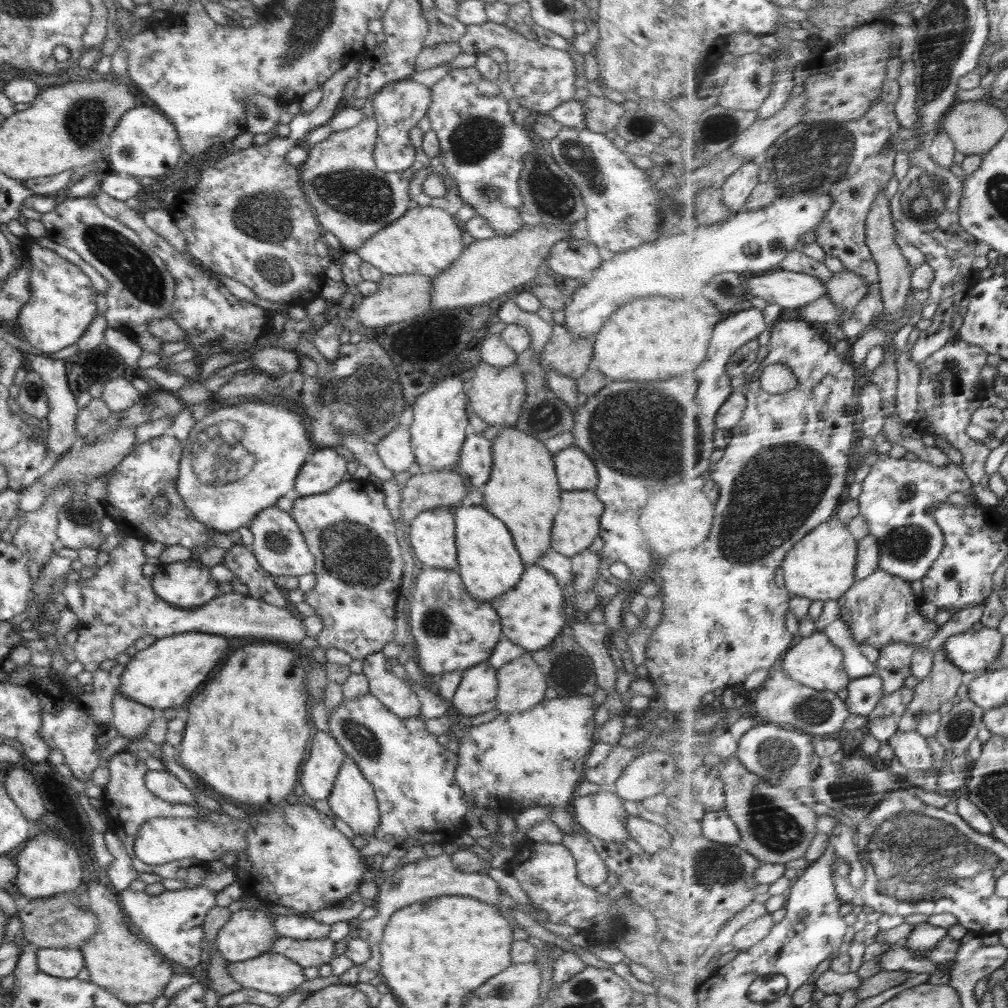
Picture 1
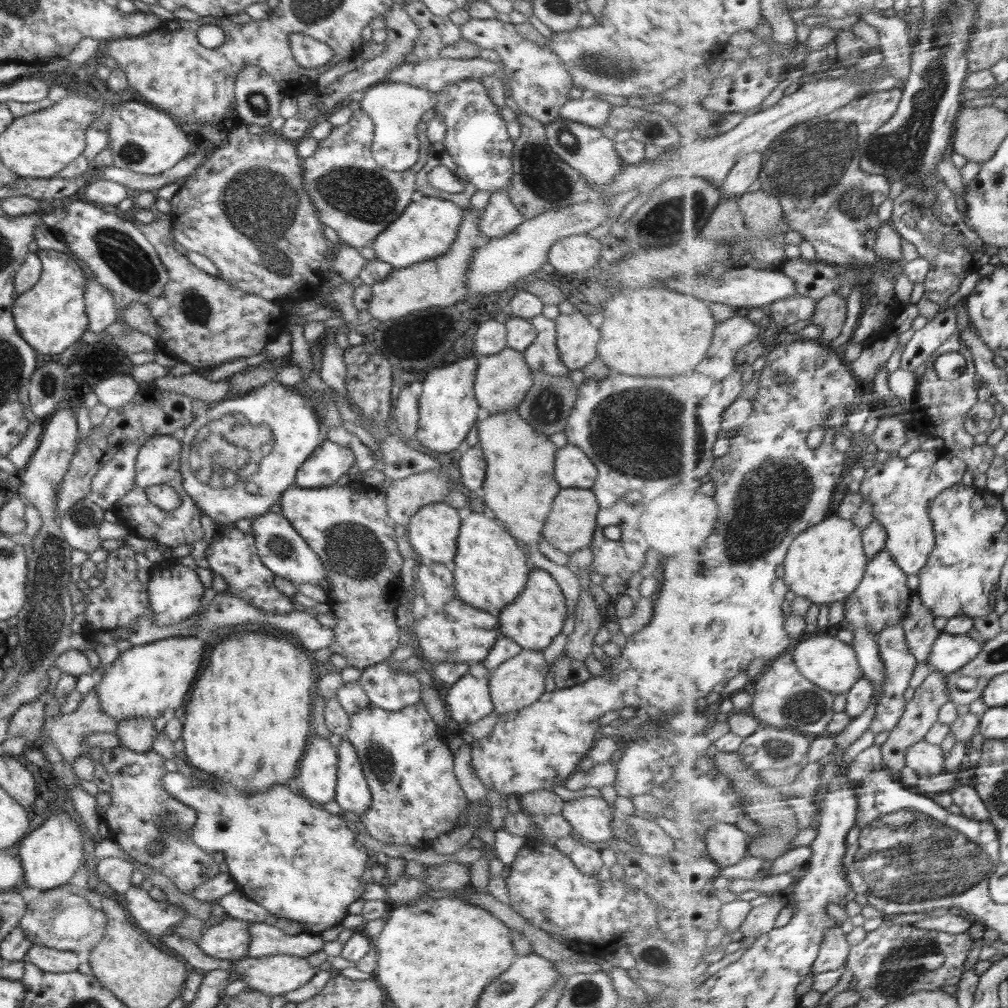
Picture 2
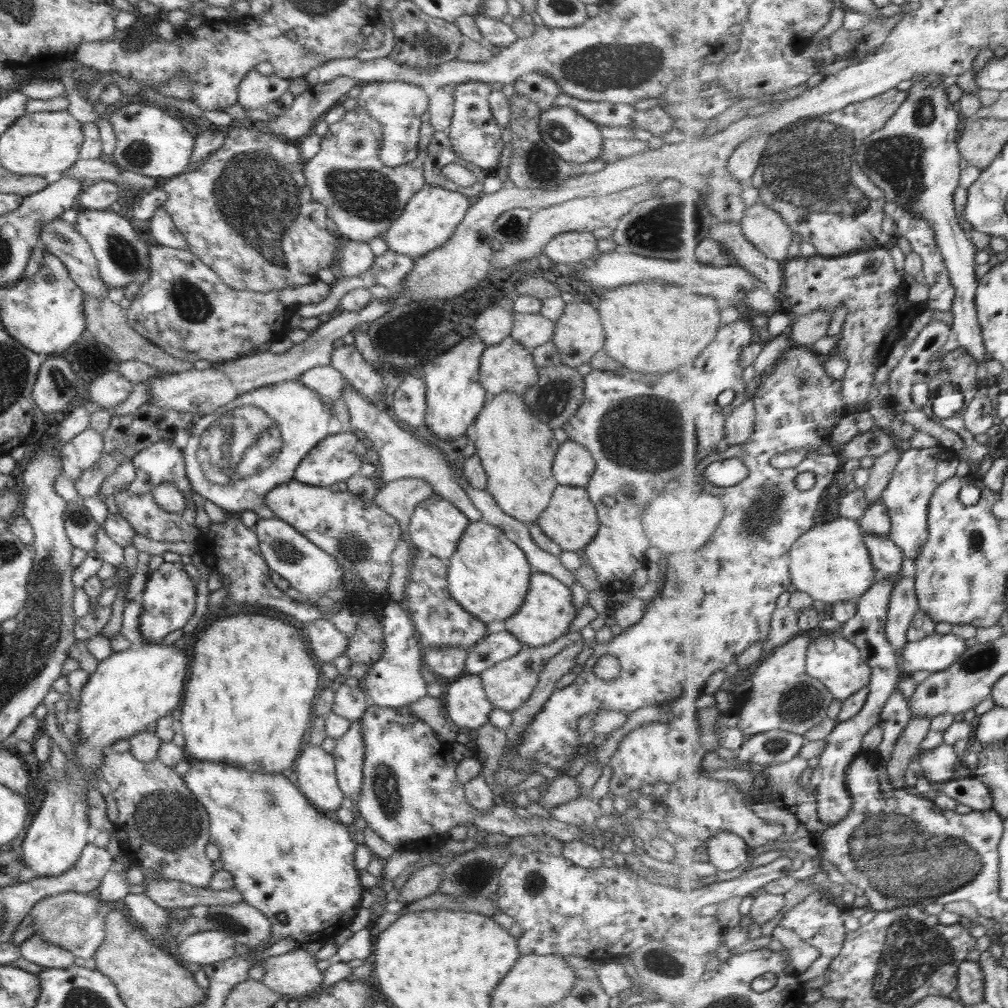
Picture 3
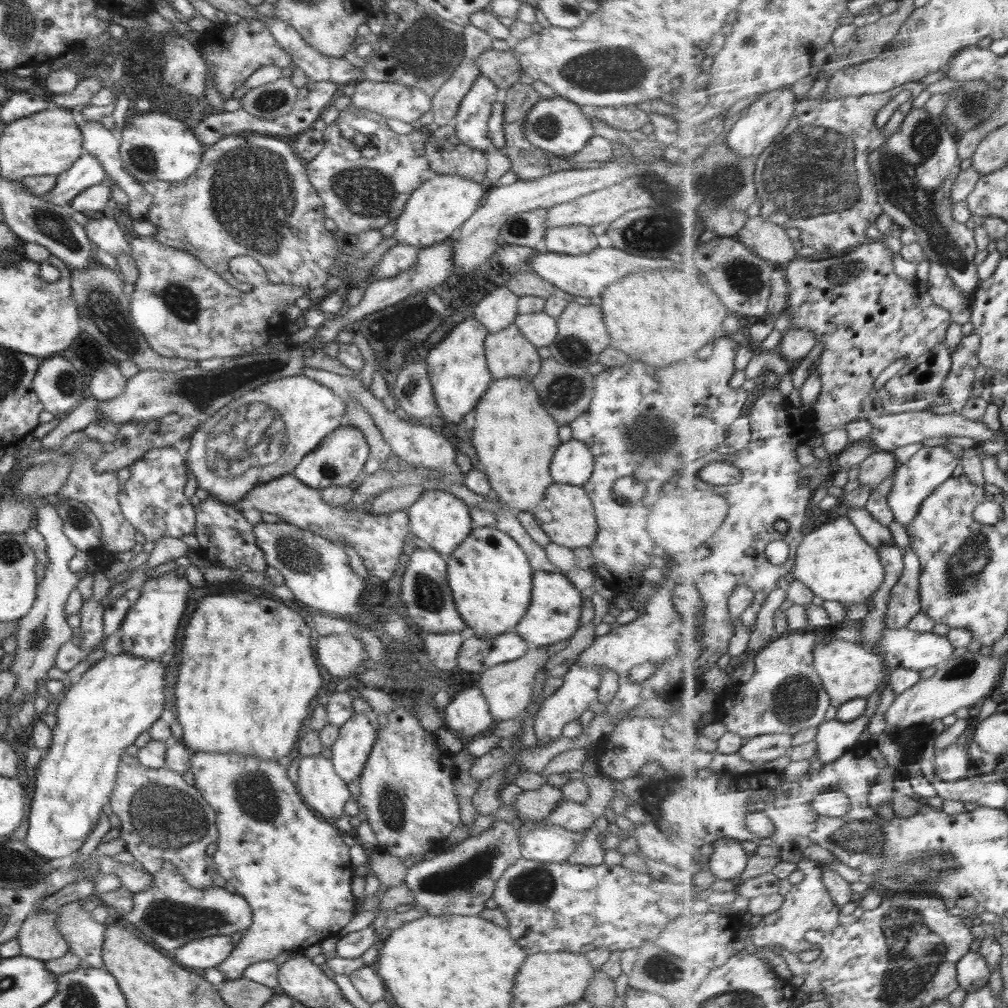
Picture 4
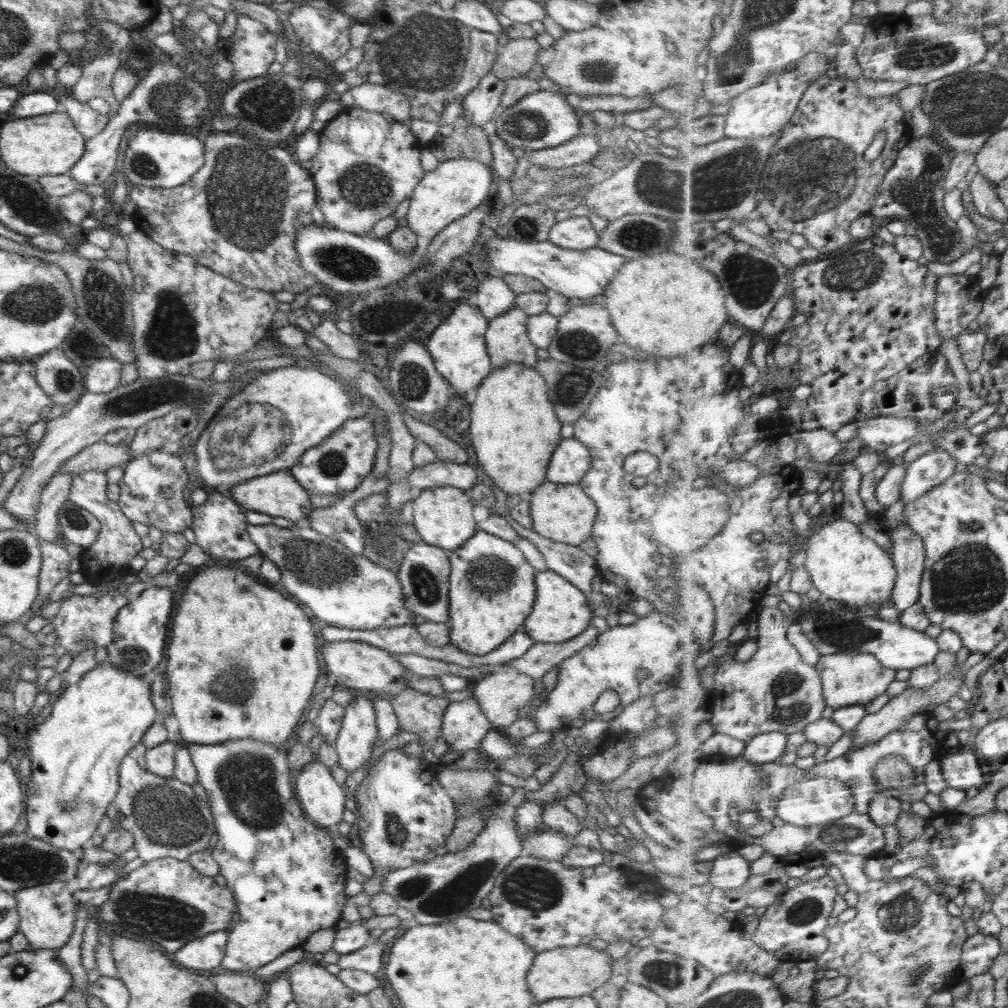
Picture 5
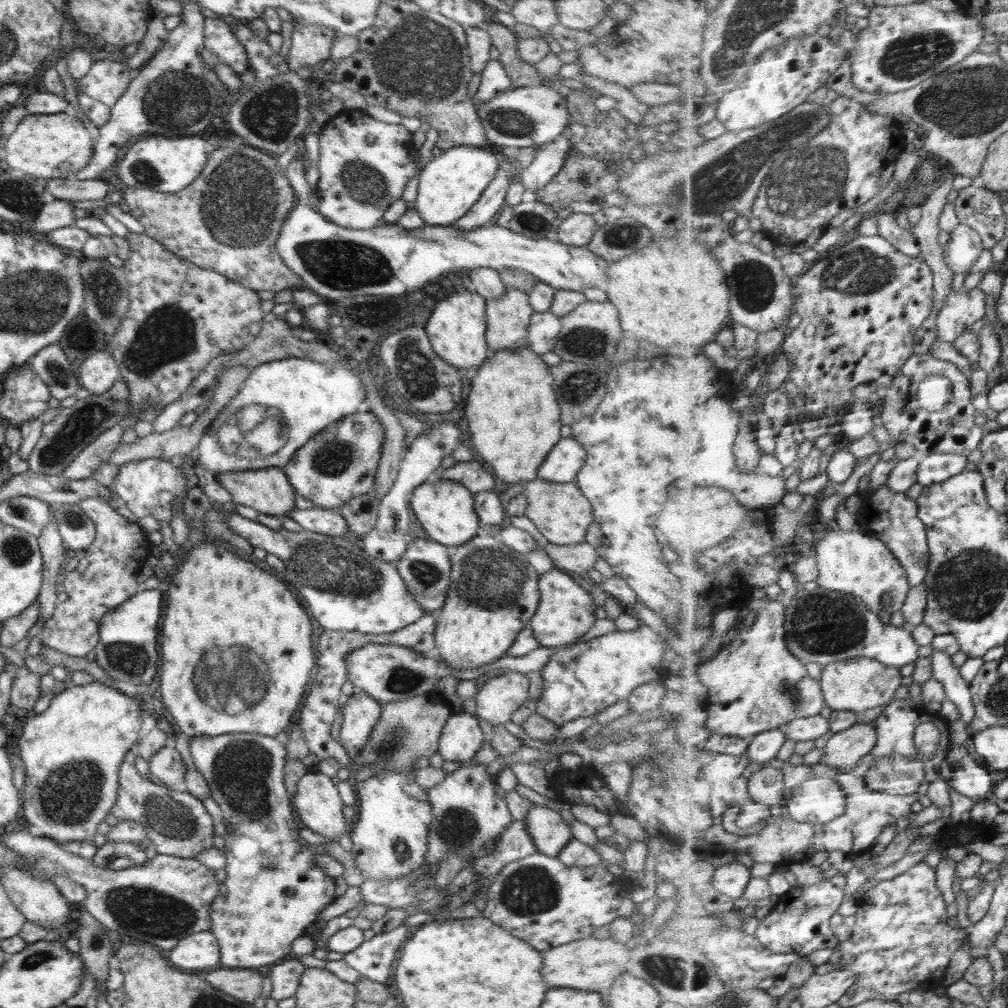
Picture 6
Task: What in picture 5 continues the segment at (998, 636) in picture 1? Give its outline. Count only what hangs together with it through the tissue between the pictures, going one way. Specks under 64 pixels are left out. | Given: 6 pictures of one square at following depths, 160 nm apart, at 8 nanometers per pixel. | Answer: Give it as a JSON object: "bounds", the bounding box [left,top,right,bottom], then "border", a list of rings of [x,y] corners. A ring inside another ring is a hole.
{"bounds":[799,595,942,670],"border":[[[824,595],[818,601],[809,602],[804,606],[799,621],[803,633],[812,641],[821,656],[841,652],[844,654],[870,653],[876,654],[887,667],[896,670],[905,668],[914,670],[919,666],[932,664],[942,651],[938,639],[913,627],[905,626],[901,620],[886,621],[877,615],[860,618],[856,606]]]}

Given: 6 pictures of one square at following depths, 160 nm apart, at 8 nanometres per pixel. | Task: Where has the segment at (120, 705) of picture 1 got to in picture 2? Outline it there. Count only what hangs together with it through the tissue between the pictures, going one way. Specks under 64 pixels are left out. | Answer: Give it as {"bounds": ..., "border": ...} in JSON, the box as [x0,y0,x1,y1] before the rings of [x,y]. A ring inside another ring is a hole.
{"bounds":[117,718,158,752],"border":[[[127,718],[119,721],[117,734],[122,747],[134,752],[148,752],[158,732],[151,718]]]}

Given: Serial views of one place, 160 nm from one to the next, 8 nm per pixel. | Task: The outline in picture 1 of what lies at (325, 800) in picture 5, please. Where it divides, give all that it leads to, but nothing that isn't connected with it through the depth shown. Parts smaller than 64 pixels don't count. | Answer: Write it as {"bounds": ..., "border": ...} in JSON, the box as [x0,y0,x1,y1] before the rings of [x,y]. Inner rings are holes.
{"bounds":[302,731,346,802],"border":[[[314,731],[315,737],[310,750],[310,758],[302,766],[302,784],[309,802],[326,800],[331,793],[340,768],[346,760],[345,752],[330,731]]]}

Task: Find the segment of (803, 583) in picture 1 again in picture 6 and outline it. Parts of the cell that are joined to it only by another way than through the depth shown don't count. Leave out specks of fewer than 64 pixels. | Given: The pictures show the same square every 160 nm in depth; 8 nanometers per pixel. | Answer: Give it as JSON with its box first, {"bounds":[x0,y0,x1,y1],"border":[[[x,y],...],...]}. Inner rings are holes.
{"bounds":[810,530,912,615],"border":[[[865,530],[826,532],[818,537],[810,550],[818,558],[821,573],[817,581],[820,586],[831,591],[855,594],[876,614],[890,612],[893,615],[903,610],[912,592],[909,574],[882,539],[866,534]]]}

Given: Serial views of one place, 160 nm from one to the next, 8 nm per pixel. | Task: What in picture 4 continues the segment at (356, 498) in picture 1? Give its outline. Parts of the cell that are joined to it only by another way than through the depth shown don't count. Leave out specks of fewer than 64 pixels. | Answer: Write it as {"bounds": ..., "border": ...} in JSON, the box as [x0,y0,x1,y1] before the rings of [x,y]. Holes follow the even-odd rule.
{"bounds":[245,474,410,582],"border":[[[290,474],[261,483],[250,490],[245,499],[252,502],[254,509],[260,513],[276,515],[283,522],[319,534],[344,550],[352,548],[370,574],[379,578],[380,582],[389,581],[404,555],[404,542],[410,532],[406,511],[374,514],[367,507],[352,507],[350,502],[343,506],[330,506],[322,501],[321,496],[322,490],[312,489]]]}

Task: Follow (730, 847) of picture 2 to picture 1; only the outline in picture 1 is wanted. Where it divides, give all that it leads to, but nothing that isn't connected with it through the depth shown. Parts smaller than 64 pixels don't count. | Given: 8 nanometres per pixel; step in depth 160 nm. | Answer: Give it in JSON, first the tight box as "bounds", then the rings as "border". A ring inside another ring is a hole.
{"bounds":[698,810,743,844],"border":[[[728,810],[709,812],[698,827],[709,842],[743,844],[743,834]]]}

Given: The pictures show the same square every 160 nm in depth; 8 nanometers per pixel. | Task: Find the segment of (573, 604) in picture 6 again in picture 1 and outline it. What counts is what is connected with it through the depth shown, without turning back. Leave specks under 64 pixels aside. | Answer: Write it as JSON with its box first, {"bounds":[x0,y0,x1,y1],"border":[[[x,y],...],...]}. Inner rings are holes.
{"bounds":[490,565,567,651],"border":[[[526,565],[518,584],[490,604],[500,618],[502,635],[528,651],[547,648],[567,625],[563,587],[546,569]]]}

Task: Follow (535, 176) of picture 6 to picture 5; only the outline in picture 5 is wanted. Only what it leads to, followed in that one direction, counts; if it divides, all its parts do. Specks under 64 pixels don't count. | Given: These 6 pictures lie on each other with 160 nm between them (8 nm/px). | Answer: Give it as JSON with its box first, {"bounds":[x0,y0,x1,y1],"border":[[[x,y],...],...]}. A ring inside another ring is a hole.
{"bounds":[516,134,602,179],"border":[[[579,134],[568,140],[566,144],[560,144],[556,148],[546,150],[526,151],[522,158],[518,159],[516,179],[524,178],[527,169],[533,164],[544,168],[561,169],[574,167],[592,160],[602,152],[600,143],[592,134],[583,136]]]}

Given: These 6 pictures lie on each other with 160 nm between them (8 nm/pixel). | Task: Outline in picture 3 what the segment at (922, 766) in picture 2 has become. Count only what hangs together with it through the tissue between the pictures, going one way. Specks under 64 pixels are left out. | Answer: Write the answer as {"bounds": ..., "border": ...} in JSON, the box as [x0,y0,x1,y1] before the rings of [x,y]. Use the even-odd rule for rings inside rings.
{"bounds":[921,743,960,783],"border":[[[946,743],[921,754],[922,770],[924,770],[926,778],[938,783],[954,780],[958,760],[960,760],[960,757],[956,753],[954,745]]]}

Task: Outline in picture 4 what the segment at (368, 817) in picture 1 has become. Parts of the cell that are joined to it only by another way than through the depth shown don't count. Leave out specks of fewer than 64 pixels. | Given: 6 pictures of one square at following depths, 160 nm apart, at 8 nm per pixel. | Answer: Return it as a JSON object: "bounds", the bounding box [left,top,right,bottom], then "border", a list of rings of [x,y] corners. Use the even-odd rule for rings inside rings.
{"bounds":[331,687,382,788],"border":[[[354,687],[348,689],[347,693],[353,698],[353,713],[352,716],[339,727],[338,739],[335,741],[331,750],[331,762],[336,774],[338,774],[346,784],[354,788],[356,780],[358,780],[360,773],[362,773],[368,761],[382,721],[377,718],[377,714],[370,704],[358,695]]]}

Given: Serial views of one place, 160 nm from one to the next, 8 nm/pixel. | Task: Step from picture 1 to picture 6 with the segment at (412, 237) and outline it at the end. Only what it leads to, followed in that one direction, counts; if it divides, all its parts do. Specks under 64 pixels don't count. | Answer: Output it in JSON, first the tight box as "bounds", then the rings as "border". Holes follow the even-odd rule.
{"bounds":[415,146,501,227],"border":[[[458,146],[444,151],[424,165],[418,177],[419,187],[415,209],[428,226],[450,227],[472,208],[487,184],[495,177],[501,159],[494,147]]]}

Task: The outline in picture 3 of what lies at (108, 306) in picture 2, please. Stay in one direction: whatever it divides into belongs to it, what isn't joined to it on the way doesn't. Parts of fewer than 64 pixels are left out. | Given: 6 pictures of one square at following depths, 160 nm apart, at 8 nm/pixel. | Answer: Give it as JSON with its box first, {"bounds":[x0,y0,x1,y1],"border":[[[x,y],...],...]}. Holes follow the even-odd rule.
{"bounds":[39,217,109,300],"border":[[[60,217],[47,222],[40,228],[39,244],[43,249],[57,256],[64,263],[64,266],[69,270],[70,278],[84,294],[94,297],[96,300],[108,297],[109,290],[107,285],[101,280],[98,263],[93,255],[91,246],[72,223],[62,221]]]}

